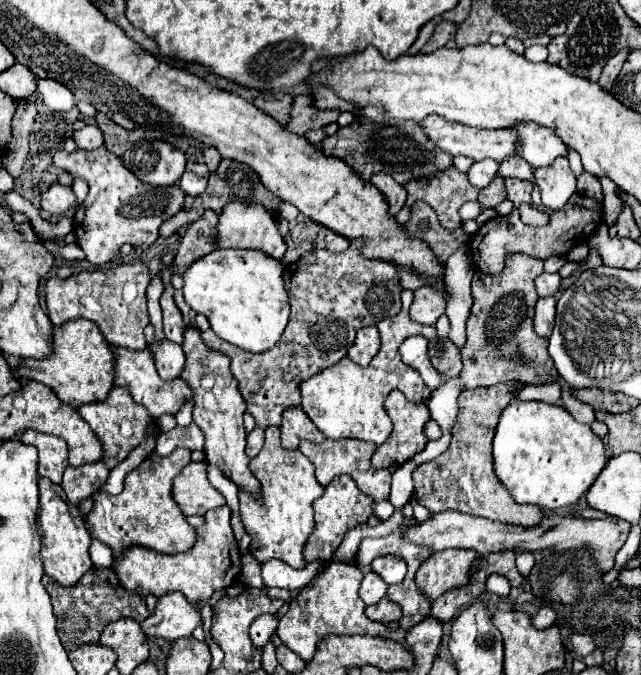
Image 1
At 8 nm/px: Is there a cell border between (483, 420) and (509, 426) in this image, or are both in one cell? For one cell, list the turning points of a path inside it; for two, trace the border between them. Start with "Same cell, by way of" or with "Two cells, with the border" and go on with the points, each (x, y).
Two cells, with the border (513, 398), (513, 401), (502, 411), (493, 438), (494, 469), (496, 475), (498, 476), (498, 479), (500, 480)

